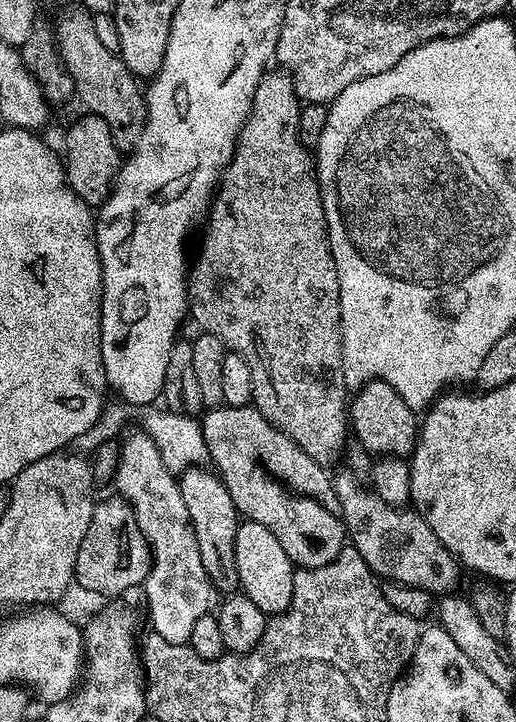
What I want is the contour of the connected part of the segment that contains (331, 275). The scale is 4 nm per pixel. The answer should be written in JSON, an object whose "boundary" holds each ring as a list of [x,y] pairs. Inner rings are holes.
{"boundary":[[[269,71],[263,78],[260,79],[259,86],[256,87],[256,93],[252,99],[252,110],[248,113],[248,119],[244,121],[243,128],[240,129],[240,135],[238,137],[238,143],[235,152],[232,153],[232,159],[228,161],[228,167],[224,169],[222,173],[222,179],[218,184],[218,191],[215,193],[215,203],[211,205],[210,215],[207,217],[208,220],[208,233],[204,236],[204,245],[200,248],[200,261],[196,264],[196,269],[191,269],[190,272],[190,316],[193,316],[201,325],[199,326],[203,331],[209,332],[217,336],[225,346],[231,351],[237,352],[237,354],[244,359],[245,362],[250,366],[250,378],[254,378],[254,394],[252,395],[252,404],[257,408],[270,422],[271,427],[278,428],[289,436],[298,446],[302,448],[310,456],[310,458],[319,462],[327,462],[332,455],[339,453],[344,447],[344,441],[349,439],[350,436],[350,391],[344,385],[344,376],[346,377],[346,369],[344,367],[344,355],[342,354],[342,346],[340,345],[340,293],[342,291],[342,280],[336,277],[336,264],[332,261],[332,256],[328,253],[328,228],[324,225],[324,204],[322,199],[322,193],[320,190],[320,181],[317,173],[314,171],[314,156],[311,151],[308,152],[304,149],[304,144],[300,141],[301,133],[298,129],[301,127],[302,117],[302,104],[298,99],[295,87],[292,82],[291,75],[283,74],[279,76],[278,73]]]}

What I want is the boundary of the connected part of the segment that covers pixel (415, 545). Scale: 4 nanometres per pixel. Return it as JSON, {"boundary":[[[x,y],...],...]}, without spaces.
{"boundary":[[[343,470],[331,477],[331,491],[340,503],[338,515],[342,519],[344,529],[347,532],[347,539],[351,547],[358,550],[358,554],[366,562],[366,566],[371,570],[373,577],[381,581],[392,581],[404,584],[407,587],[414,587],[418,590],[431,594],[452,594],[457,591],[456,583],[460,580],[461,565],[450,550],[430,530],[428,523],[420,516],[420,513],[408,506],[397,506],[382,502],[375,490],[365,486],[359,478],[350,470]]]}

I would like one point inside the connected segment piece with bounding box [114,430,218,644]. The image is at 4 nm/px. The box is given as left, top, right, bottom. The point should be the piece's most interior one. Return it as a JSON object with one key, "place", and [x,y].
{"place":[179,591]}

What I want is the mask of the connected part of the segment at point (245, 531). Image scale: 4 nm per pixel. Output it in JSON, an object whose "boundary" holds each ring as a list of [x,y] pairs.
{"boundary":[[[247,519],[240,523],[236,531],[234,556],[240,579],[239,591],[250,598],[250,602],[254,602],[254,606],[258,606],[265,616],[278,616],[292,605],[296,568],[285,550],[282,550],[281,543],[266,526]]]}

